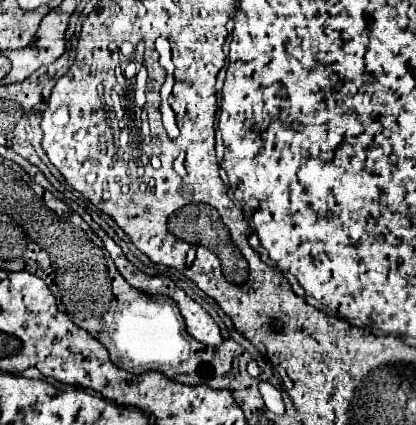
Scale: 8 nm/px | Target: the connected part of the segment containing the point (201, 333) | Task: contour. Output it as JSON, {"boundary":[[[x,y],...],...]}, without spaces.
{"boundary":[[[173,282],[169,286],[169,296],[179,304],[179,310],[185,318],[185,326],[187,326],[187,332],[207,344],[207,346],[221,346],[223,338],[221,338],[221,332],[219,332],[219,326],[215,324],[215,320],[193,300],[189,298],[181,288],[177,288]]]}

